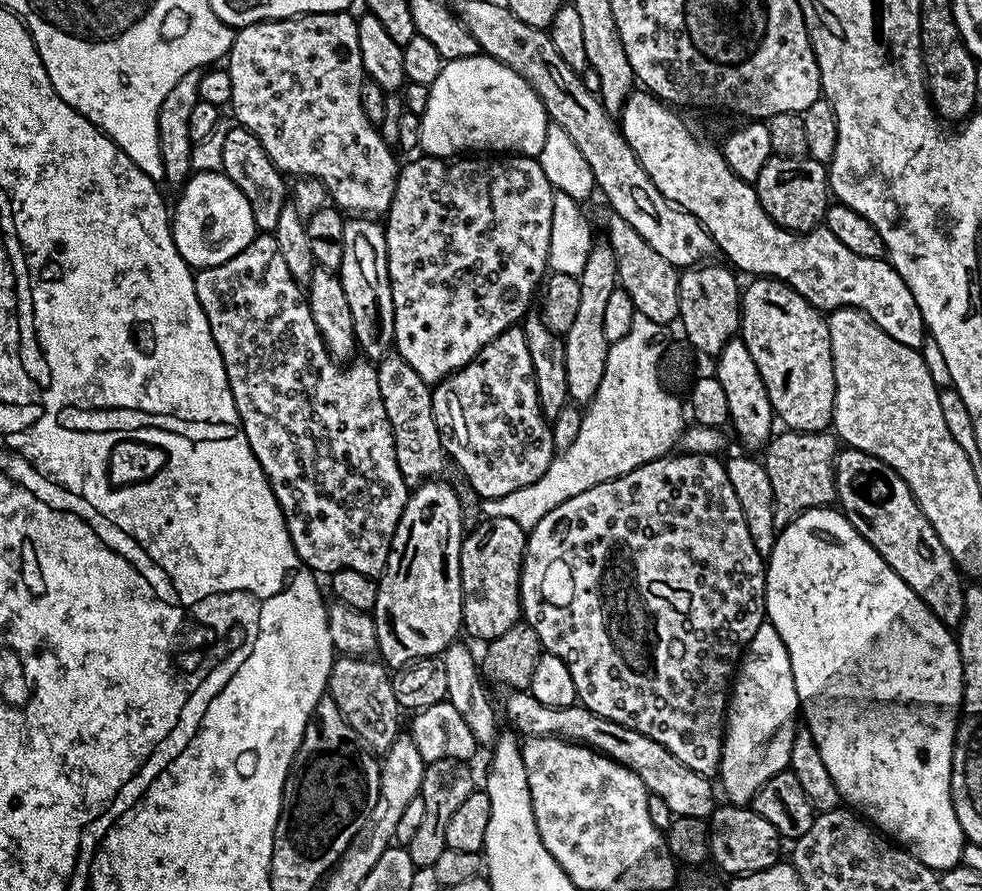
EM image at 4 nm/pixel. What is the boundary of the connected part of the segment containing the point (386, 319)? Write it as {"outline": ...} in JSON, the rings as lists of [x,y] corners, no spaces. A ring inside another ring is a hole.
{"outline":[[[352,218],[344,226],[344,245],[339,278],[350,302],[350,318],[354,318],[354,334],[359,351],[369,361],[379,362],[389,355],[394,334],[394,298],[388,273],[388,251],[384,224],[376,218]]]}

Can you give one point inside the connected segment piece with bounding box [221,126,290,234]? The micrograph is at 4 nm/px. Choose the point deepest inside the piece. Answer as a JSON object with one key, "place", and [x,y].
{"place":[243,160]}

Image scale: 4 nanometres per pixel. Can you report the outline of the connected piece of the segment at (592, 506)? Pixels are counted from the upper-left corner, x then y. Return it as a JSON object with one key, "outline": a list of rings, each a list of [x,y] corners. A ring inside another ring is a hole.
{"outline":[[[669,454],[660,457],[658,460],[651,460],[634,470],[630,470],[630,474],[619,476],[610,482],[602,482],[598,486],[590,486],[590,490],[582,490],[582,494],[574,494],[574,498],[562,502],[562,506],[554,506],[554,510],[550,510],[550,514],[546,514],[546,518],[542,518],[542,522],[538,522],[538,526],[531,528],[526,536],[524,561],[520,567],[520,606],[523,619],[534,630],[534,634],[538,634],[541,649],[547,655],[557,656],[562,658],[562,662],[566,662],[566,670],[570,670],[570,678],[574,678],[574,690],[579,703],[583,704],[596,716],[610,718],[622,726],[638,730],[638,734],[646,734],[646,738],[654,738],[654,742],[666,746],[666,750],[670,750],[670,754],[674,754],[674,758],[678,758],[678,762],[682,762],[682,766],[690,766],[690,770],[712,778],[717,775],[720,767],[720,751],[724,745],[724,725],[728,710],[730,685],[734,679],[738,661],[747,649],[750,638],[754,638],[758,626],[766,623],[766,613],[764,611],[764,570],[766,564],[758,554],[758,550],[754,550],[754,542],[750,542],[750,530],[746,530],[746,518],[742,518],[742,506],[738,506],[738,497],[734,494],[734,486],[730,486],[730,478],[726,474],[724,464],[716,456],[676,455]]]}

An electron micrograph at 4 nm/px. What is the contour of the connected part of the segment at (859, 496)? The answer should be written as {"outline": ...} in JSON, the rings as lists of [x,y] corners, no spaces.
{"outline":[[[845,447],[836,454],[836,500],[843,519],[848,521],[857,536],[863,538],[864,543],[872,547],[873,552],[879,554],[881,560],[886,562],[886,566],[890,570],[894,570],[894,574],[898,578],[902,578],[902,582],[906,586],[910,586],[910,590],[914,594],[918,594],[921,605],[927,608],[929,613],[944,625],[945,629],[959,629],[964,617],[964,590],[966,587],[962,573],[950,558],[946,546],[942,546],[942,538],[938,538],[938,534],[934,534],[934,526],[930,526],[926,514],[922,514],[914,494],[910,494],[910,486],[906,486],[906,482],[902,482],[898,473],[890,466],[886,466],[886,462],[882,462],[862,450]]]}

